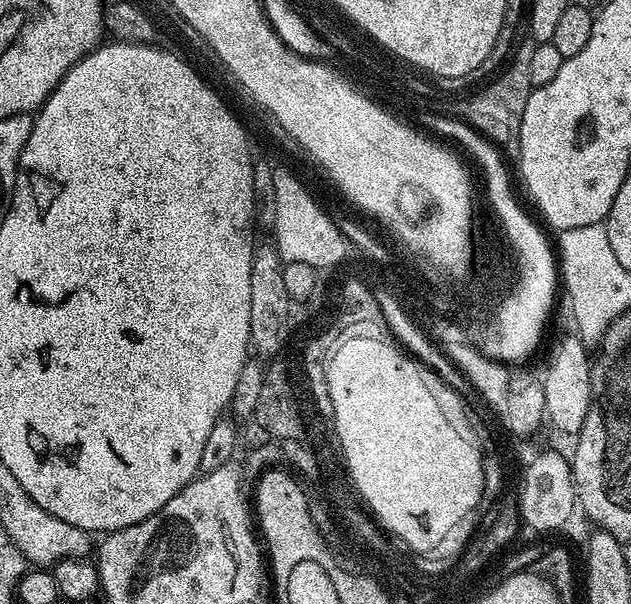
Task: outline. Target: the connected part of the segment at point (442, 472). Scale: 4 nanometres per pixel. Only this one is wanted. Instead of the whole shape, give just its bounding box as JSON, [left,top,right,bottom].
[326,336,485,551]

